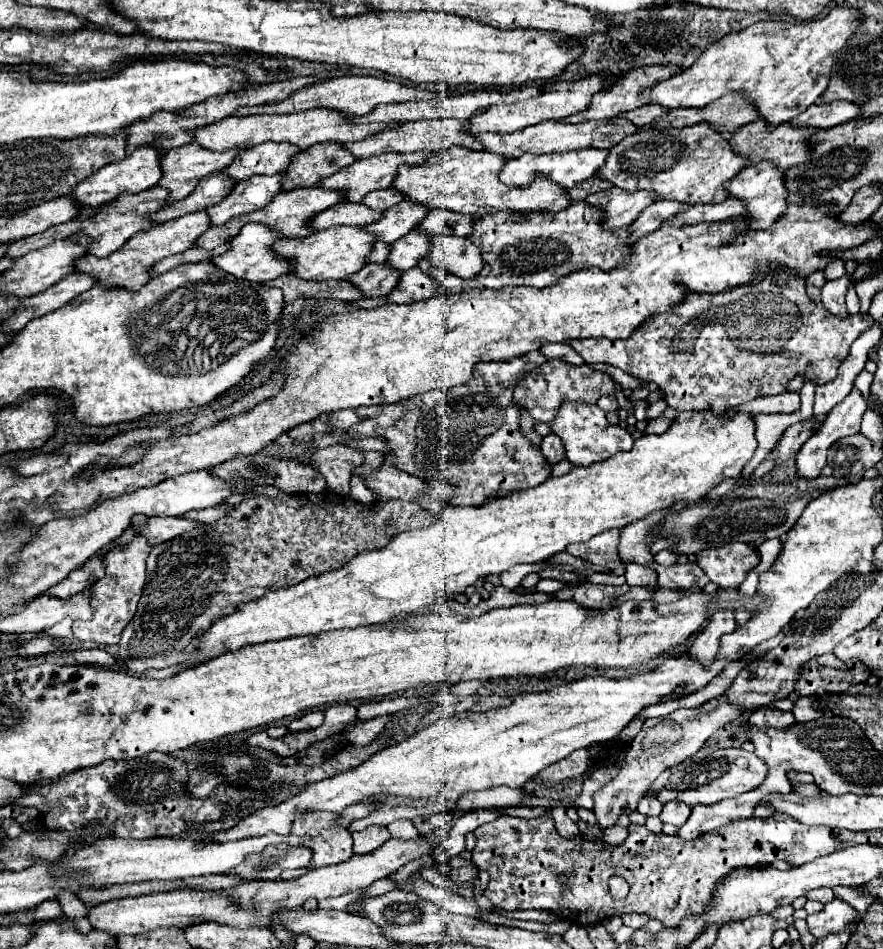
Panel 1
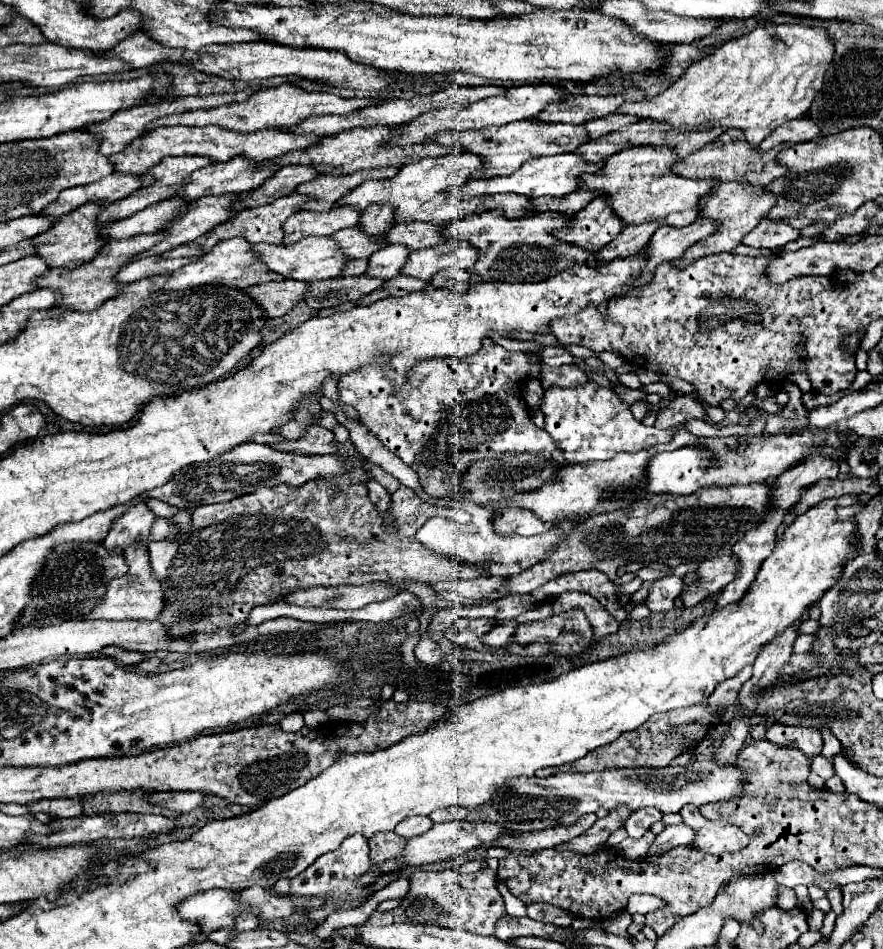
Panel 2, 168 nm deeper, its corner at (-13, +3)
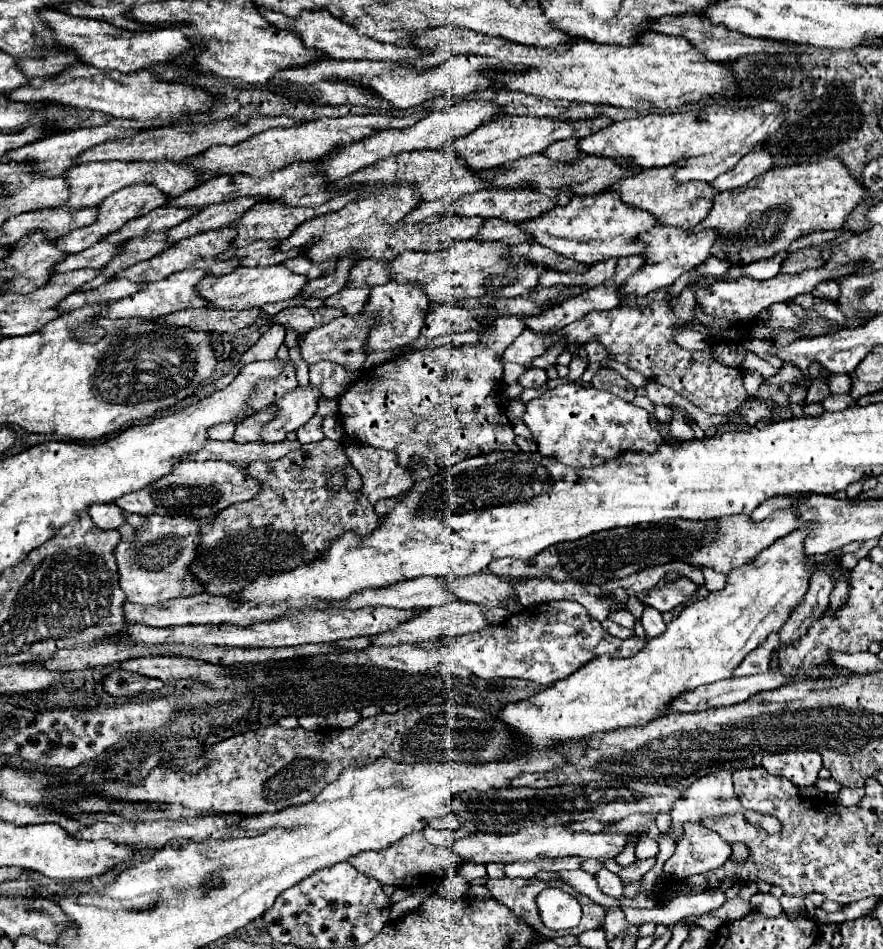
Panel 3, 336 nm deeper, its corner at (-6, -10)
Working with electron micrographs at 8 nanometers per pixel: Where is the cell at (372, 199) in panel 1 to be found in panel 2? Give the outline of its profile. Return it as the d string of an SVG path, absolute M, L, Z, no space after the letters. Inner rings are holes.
M386 203L382 207L366 207L366 211L358 221L358 229L370 239L372 237L382 239L392 227L392 217L394 217L394 209L386 207Z

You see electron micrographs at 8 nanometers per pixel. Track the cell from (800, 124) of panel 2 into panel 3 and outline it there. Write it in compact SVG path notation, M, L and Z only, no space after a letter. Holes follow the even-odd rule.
M759 146L759 148L753 148L747 156L743 156L739 160L739 164L727 172L727 174L721 174L717 176L711 186L719 188L719 190L731 190L731 188L739 188L743 184L747 184L749 180L753 180L755 176L767 172L769 168L773 168L773 158L771 158L771 152L767 152L767 148Z

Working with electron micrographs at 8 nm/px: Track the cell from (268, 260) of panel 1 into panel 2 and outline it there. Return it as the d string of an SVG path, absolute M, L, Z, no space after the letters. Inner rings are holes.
M230 239L224 243L218 243L210 253L202 255L198 261L192 261L184 265L182 269L170 273L168 281L160 287L160 293L170 293L170 291L184 291L190 287L200 287L200 285L224 285L224 287L250 287L250 285L260 285L268 281L283 281L281 275L274 275L272 271L266 271L262 267L260 259L252 253L252 245L248 245L244 239Z

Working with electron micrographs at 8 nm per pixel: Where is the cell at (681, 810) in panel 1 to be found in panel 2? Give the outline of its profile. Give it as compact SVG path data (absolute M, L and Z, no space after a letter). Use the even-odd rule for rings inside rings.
M682 807L680 815L684 823L696 831L691 846L706 853L722 853L722 851L740 851L750 843L750 837L732 823L726 821L710 821L700 815L698 807Z

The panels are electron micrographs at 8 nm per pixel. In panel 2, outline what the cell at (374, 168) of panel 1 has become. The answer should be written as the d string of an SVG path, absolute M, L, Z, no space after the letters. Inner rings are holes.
M386 167L386 169L374 169L374 171L358 171L354 175L342 175L342 177L332 177L332 175L318 175L312 181L302 183L296 193L306 195L306 203L302 205L304 211L330 211L334 203L344 197L348 191L354 187L362 185L368 179L386 179L394 177L398 169Z

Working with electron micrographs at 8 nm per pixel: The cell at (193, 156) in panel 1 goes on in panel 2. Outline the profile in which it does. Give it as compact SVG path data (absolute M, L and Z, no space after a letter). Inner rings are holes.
M166 157L166 159L162 159L158 165L154 165L154 167L150 167L150 169L146 171L150 177L154 177L154 183L148 185L148 187L136 189L132 195L128 195L126 199L120 199L118 203L106 205L106 207L100 211L100 215L98 215L98 223L114 223L114 221L126 219L126 217L130 217L130 215L142 211L142 209L148 207L148 205L154 205L154 203L160 203L160 201L164 201L164 199L174 197L176 191L182 187L182 183L184 183L186 179L190 179L192 171L202 169L202 167L210 165L210 163L212 163L212 161L206 159L206 157Z

